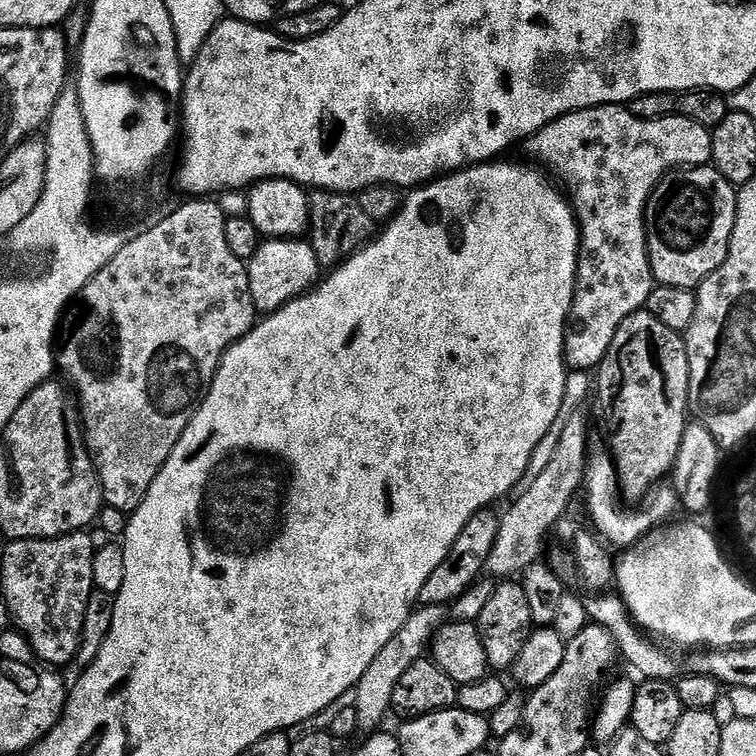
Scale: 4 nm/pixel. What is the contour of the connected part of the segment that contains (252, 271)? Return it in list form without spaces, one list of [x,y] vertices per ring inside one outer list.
[[[304,238],[265,239],[260,249],[247,261],[247,266],[252,301],[260,314],[271,314],[279,308],[285,308],[290,301],[312,291],[322,276],[322,269],[312,245]]]

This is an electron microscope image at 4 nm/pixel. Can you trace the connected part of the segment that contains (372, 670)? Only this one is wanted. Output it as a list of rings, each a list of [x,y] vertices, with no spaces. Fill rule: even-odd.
[[[423,605],[415,609],[407,622],[398,630],[394,637],[384,645],[381,653],[374,658],[365,674],[354,689],[354,707],[359,718],[359,729],[368,734],[379,729],[387,714],[391,711],[394,689],[402,675],[406,674],[414,662],[425,657],[427,649],[431,647],[432,637],[449,617],[449,609],[445,605]]]

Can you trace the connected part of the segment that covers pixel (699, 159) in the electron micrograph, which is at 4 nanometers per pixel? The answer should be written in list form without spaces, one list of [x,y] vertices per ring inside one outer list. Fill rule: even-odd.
[[[603,104],[597,108],[583,108],[577,112],[571,112],[565,116],[558,117],[554,122],[547,124],[543,130],[536,132],[530,138],[530,145],[531,144],[533,156],[531,159],[533,161],[541,160],[541,162],[536,161],[541,165],[549,164],[549,166],[564,179],[565,185],[563,184],[563,187],[570,193],[570,200],[574,205],[576,218],[580,222],[582,255],[580,258],[580,269],[576,271],[576,297],[572,303],[570,323],[567,325],[566,335],[564,337],[564,359],[569,369],[578,372],[596,370],[599,369],[600,363],[606,358],[606,354],[614,342],[614,334],[618,334],[618,326],[622,326],[622,322],[626,322],[626,318],[630,318],[633,314],[641,311],[641,309],[647,305],[654,287],[652,263],[650,262],[650,254],[648,253],[648,202],[652,199],[652,192],[656,188],[656,185],[659,184],[669,172],[679,169],[681,166],[707,165],[712,158],[712,134],[709,129],[702,127],[702,125],[698,122],[694,122],[690,118],[664,116],[661,120],[643,120],[632,113],[631,107],[618,104]]]

